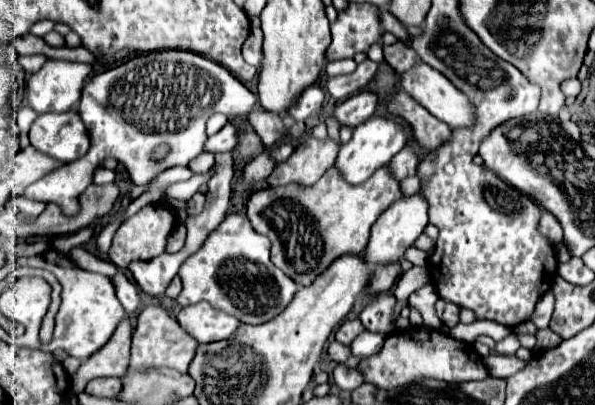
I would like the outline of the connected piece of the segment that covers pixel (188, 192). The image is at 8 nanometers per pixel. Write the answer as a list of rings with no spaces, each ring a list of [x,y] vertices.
[[[213,169],[205,174],[194,174],[185,182],[177,182],[177,184],[167,186],[163,192],[165,192],[165,196],[177,198],[177,200],[189,200],[199,190],[201,184],[206,184],[209,181],[211,174],[213,174]]]

